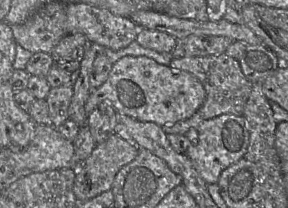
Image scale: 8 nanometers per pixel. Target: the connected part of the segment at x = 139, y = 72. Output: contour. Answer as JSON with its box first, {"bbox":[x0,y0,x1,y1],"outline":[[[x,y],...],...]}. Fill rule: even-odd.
{"bbox":[85,56,205,127],"outline":[[[124,56],[112,64],[107,80],[99,88],[90,92],[85,112],[88,116],[101,102],[106,101],[111,103],[119,113],[139,121],[153,122],[162,127],[190,118],[203,105],[205,99],[204,86],[190,73],[159,64],[146,56]]]}

